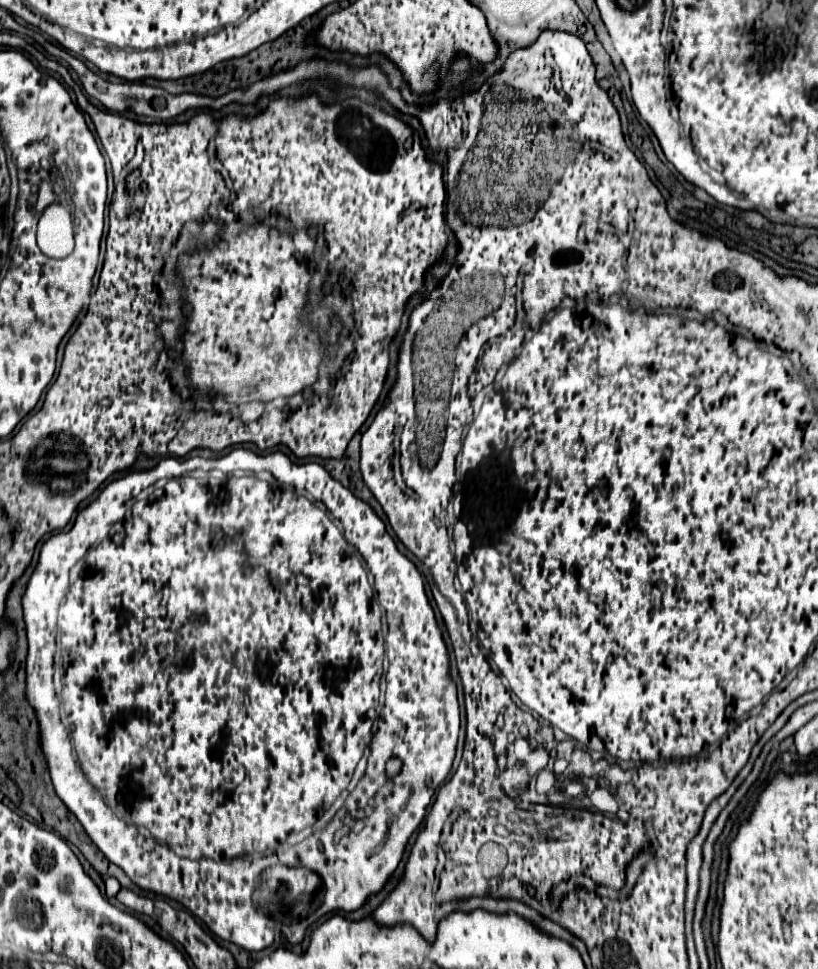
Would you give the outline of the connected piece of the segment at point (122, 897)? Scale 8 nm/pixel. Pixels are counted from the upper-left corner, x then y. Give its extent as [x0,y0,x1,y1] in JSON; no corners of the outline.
[116,889,154,917]

